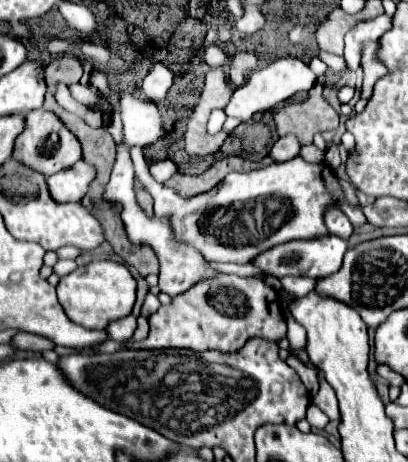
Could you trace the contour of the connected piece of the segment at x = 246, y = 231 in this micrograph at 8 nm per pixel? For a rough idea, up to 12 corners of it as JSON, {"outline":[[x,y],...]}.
{"outline":[[302,156],[232,172],[206,200],[135,176],[176,236],[210,262],[328,236],[340,208],[366,224],[336,174]]}

